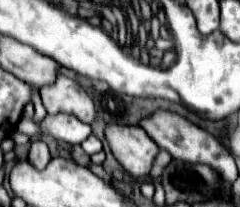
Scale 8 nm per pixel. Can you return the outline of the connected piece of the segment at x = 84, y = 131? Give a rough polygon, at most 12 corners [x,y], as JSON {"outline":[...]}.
{"outline":[[72,114],[46,116],[20,120],[18,130],[48,134],[70,144],[90,136],[90,124]]}

